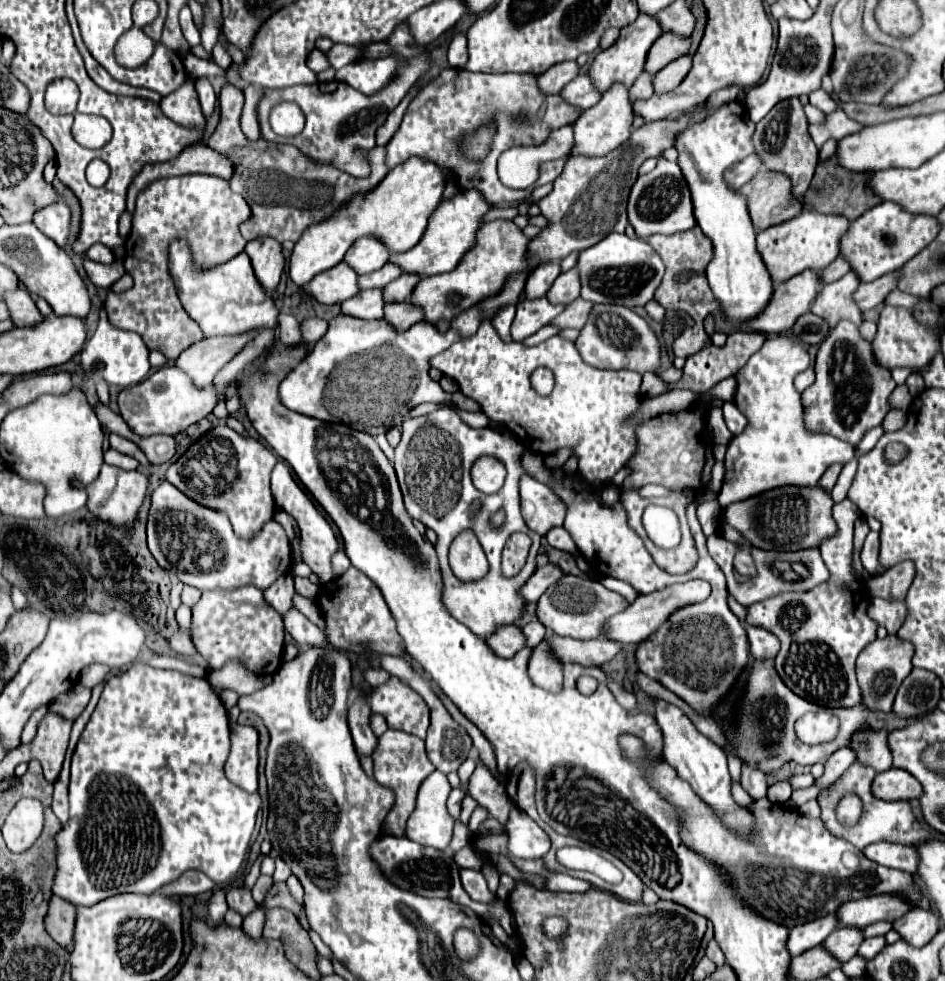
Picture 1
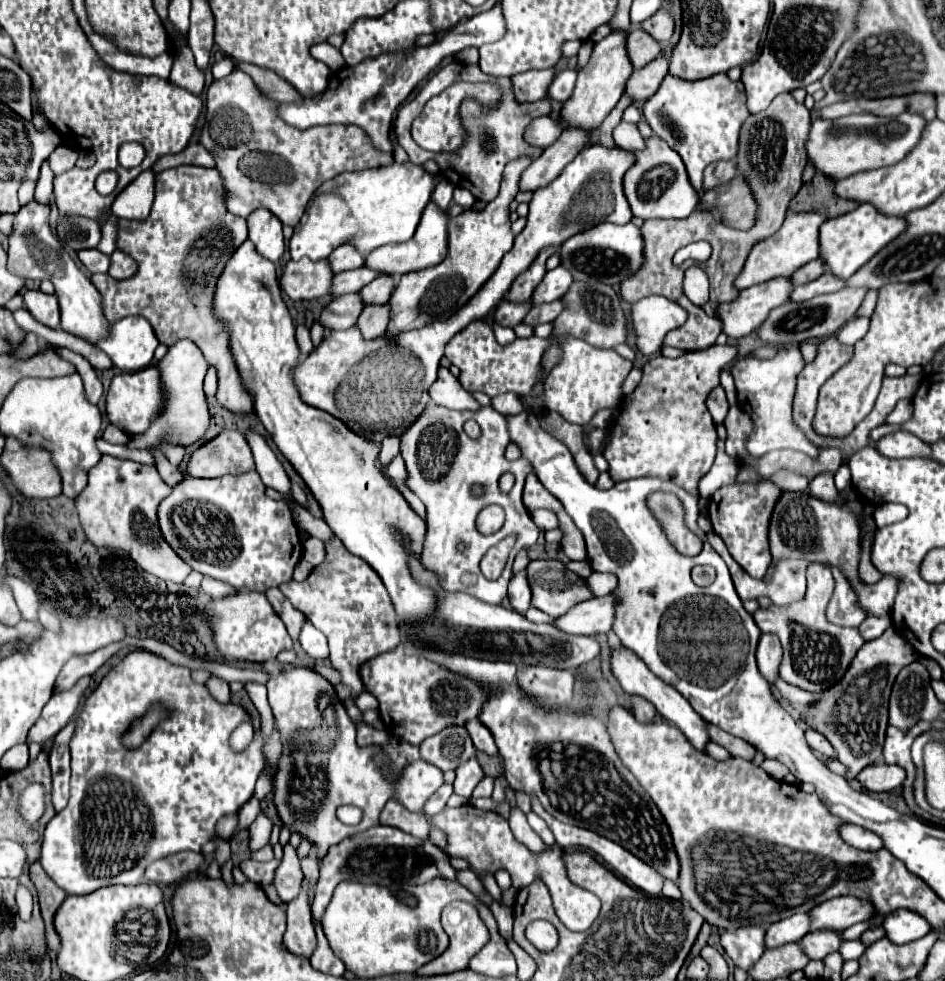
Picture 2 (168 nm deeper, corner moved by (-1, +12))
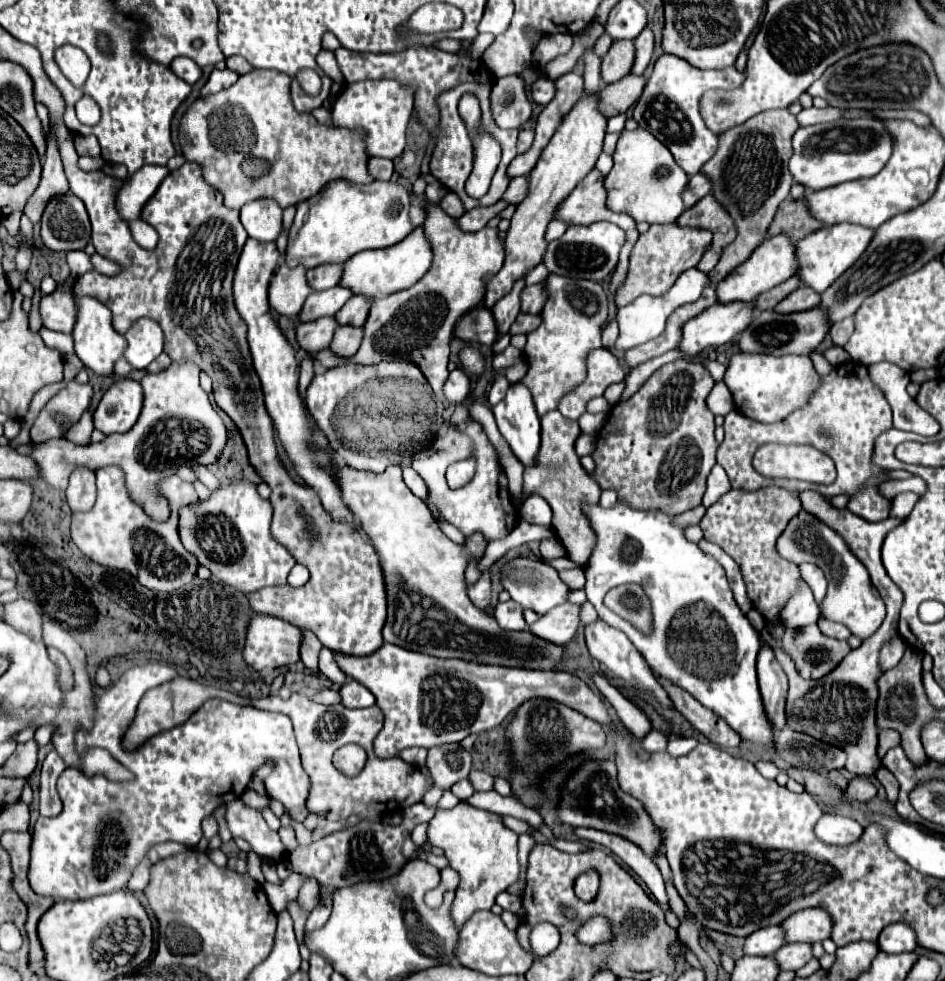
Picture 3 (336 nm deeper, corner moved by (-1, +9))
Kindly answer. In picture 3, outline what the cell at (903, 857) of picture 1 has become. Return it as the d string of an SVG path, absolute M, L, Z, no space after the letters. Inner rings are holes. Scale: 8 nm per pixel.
M823 814L815 824L815 836L827 844L851 844L863 834L863 826L845 816Z

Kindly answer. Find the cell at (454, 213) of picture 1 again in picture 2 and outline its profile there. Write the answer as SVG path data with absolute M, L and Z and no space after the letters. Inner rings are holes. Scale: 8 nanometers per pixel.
M429 203L423 211L423 217L419 221L419 227L413 235L413 239L409 243L399 243L399 245L387 245L387 247L379 247L375 251L371 251L367 257L365 257L365 265L367 267L373 267L381 273L387 273L387 275L405 275L409 271L419 271L419 269L425 269L425 267L431 267L431 265L437 265L441 263L445 257L447 257L447 237L449 237L449 231L447 231L447 223L449 223L449 215L445 209L441 209L437 203Z

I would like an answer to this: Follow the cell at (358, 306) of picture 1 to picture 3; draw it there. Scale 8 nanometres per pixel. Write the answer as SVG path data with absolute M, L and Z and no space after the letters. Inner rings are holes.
M319 318L315 322L299 324L297 326L297 344L307 352L307 354L317 354L323 348L331 344L333 332L337 330L335 318Z

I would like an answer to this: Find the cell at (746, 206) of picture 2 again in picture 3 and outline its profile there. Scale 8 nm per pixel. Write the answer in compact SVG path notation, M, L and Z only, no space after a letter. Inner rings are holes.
M707 194L701 198L693 208L685 210L677 220L677 226L691 226L691 228L705 228L713 232L713 242L711 250L705 252L705 258L697 264L697 270L701 272L711 272L715 264L719 262L719 256L727 244L735 240L735 224L731 216L723 210L723 206Z

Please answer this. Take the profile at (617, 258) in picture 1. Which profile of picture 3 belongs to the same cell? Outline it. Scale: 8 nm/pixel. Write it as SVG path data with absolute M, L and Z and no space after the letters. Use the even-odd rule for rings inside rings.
M595 222L591 226L571 226L559 240L547 244L543 264L551 274L557 276L607 282L615 272L623 242L625 242L625 232L611 222Z

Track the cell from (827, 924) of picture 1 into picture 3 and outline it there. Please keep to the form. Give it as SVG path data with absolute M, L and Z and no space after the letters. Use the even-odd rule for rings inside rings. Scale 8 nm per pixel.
M767 926L767 928L757 930L745 938L743 952L747 956L773 956L783 944L785 944L783 928L781 926Z

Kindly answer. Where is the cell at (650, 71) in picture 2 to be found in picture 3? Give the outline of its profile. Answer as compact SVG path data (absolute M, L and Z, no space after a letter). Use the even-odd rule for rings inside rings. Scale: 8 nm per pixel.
M629 74L619 82L603 86L603 114L609 114L611 118L627 112L627 108L631 108L639 100L645 80L645 76Z

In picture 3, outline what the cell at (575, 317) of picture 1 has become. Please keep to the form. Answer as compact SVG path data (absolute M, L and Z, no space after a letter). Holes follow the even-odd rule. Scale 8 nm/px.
M519 314L519 318L511 324L509 334L529 334L531 330L535 330L539 326L539 316L531 316L531 314Z

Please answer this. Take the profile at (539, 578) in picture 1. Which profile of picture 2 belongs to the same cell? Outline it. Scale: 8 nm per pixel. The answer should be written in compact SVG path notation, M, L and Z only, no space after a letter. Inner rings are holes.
M519 571L513 575L509 583L509 601L515 607L515 611L525 613L531 607L531 587L527 583L527 571Z

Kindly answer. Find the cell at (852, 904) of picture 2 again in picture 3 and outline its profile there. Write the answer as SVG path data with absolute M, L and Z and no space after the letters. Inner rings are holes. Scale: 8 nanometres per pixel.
M807 908L791 914L791 918L781 922L787 930L787 942L823 942L831 936L831 916L825 910Z

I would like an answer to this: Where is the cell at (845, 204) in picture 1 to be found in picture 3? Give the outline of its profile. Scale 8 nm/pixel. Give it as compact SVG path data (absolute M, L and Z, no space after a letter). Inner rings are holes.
M787 198L779 204L779 210L767 230L767 236L777 236L777 234L787 234L791 242L797 242L805 238L807 234L819 230L823 224L811 218L807 210L807 202L793 202L793 198Z

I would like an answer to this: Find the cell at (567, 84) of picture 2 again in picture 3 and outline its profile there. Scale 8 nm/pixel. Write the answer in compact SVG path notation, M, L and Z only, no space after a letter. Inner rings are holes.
M539 78L531 84L531 100L539 106L547 106L555 96L555 84L549 78Z

